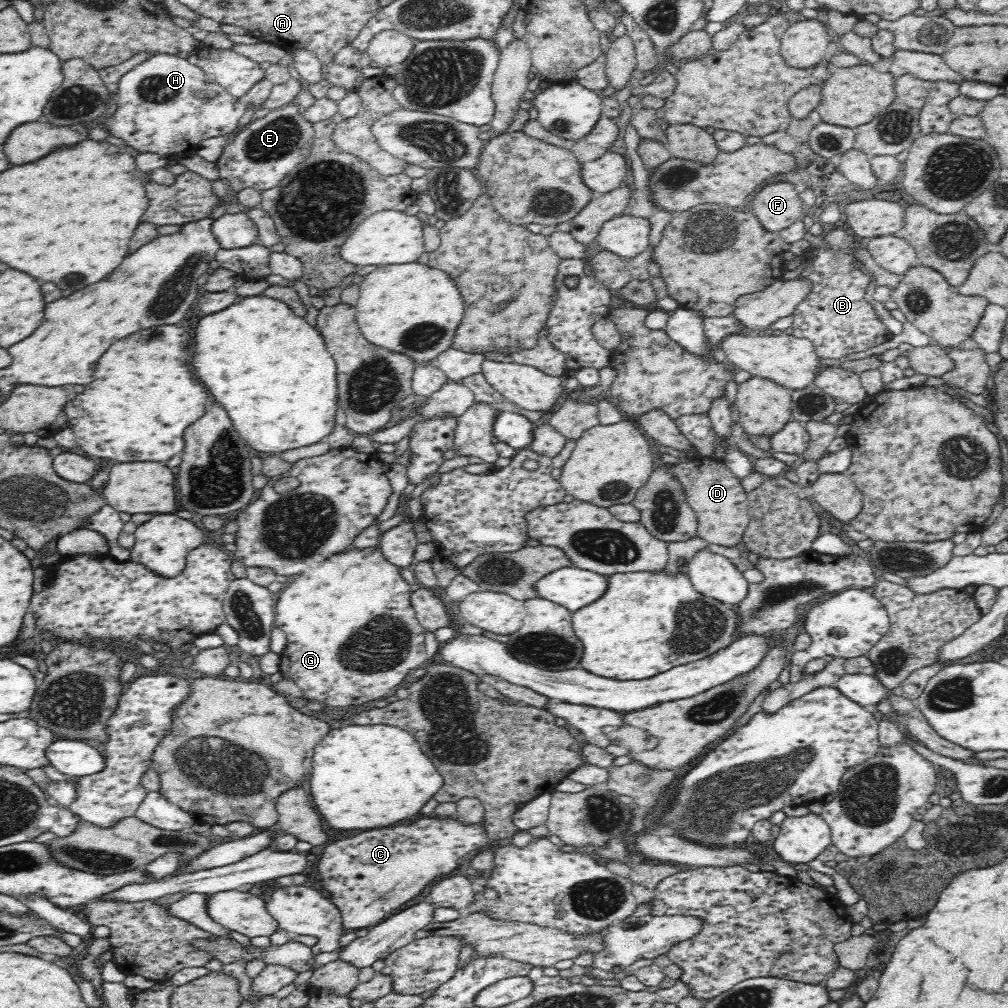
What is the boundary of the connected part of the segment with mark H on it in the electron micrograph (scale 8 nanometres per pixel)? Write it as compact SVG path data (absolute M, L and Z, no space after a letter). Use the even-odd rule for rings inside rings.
M156 53L119 79L115 113L104 121L108 130L126 140L139 152L155 152L160 156L186 158L196 155L200 142L206 138L227 136L239 129L238 122L244 116L246 105L234 98L224 87L212 81L204 71L188 60L176 55Z

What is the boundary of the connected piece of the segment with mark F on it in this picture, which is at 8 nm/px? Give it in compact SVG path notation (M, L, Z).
M775 182L763 187L748 204L766 231L779 232L802 220L807 212L799 193L790 182Z

